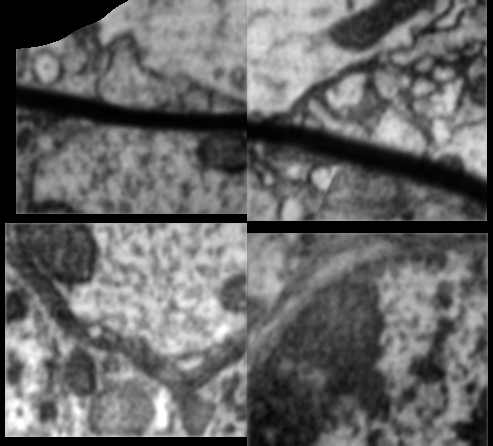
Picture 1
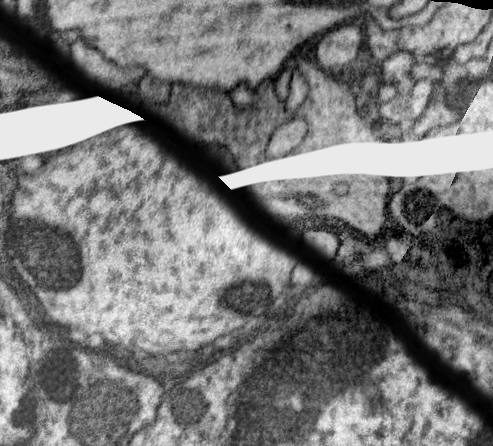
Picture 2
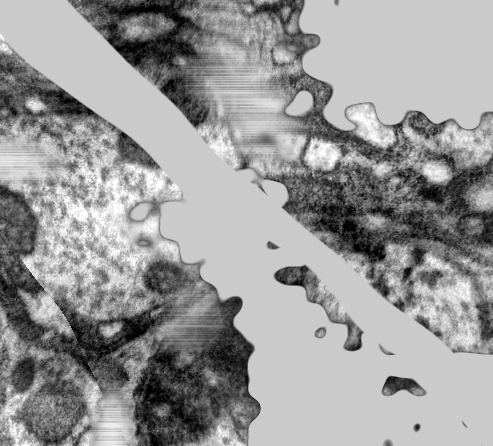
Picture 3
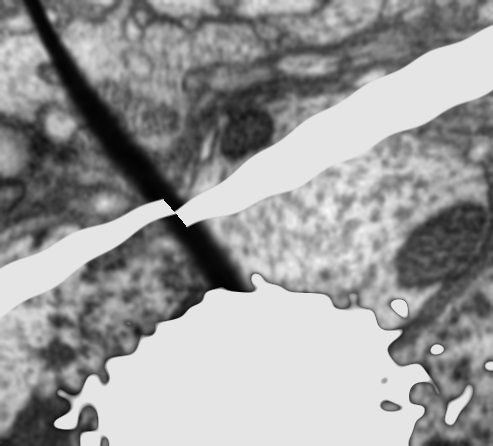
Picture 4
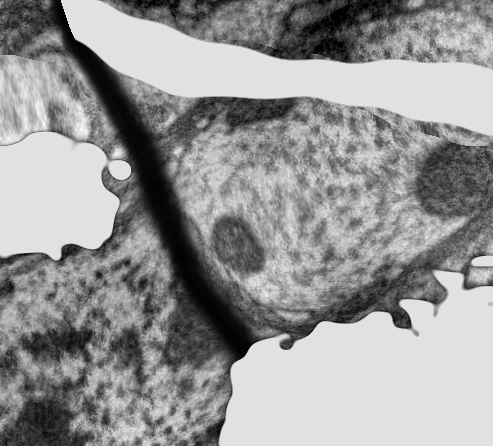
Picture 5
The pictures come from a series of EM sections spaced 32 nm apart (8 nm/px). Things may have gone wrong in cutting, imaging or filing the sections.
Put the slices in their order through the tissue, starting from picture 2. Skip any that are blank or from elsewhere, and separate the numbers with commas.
2, 1, 3, 4, 5

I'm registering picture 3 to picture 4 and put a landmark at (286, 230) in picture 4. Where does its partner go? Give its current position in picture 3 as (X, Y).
(118, 187)

